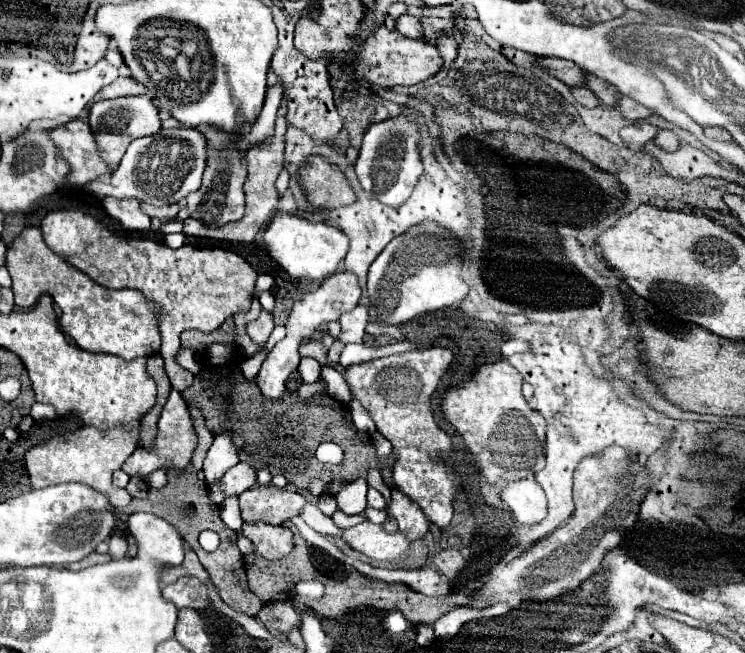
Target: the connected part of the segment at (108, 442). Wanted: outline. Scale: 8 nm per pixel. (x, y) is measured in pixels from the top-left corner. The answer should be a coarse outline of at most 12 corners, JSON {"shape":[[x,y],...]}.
{"shape":[[92,427],[26,453],[34,489],[84,483],[126,507],[112,483],[136,449],[132,433]]}

